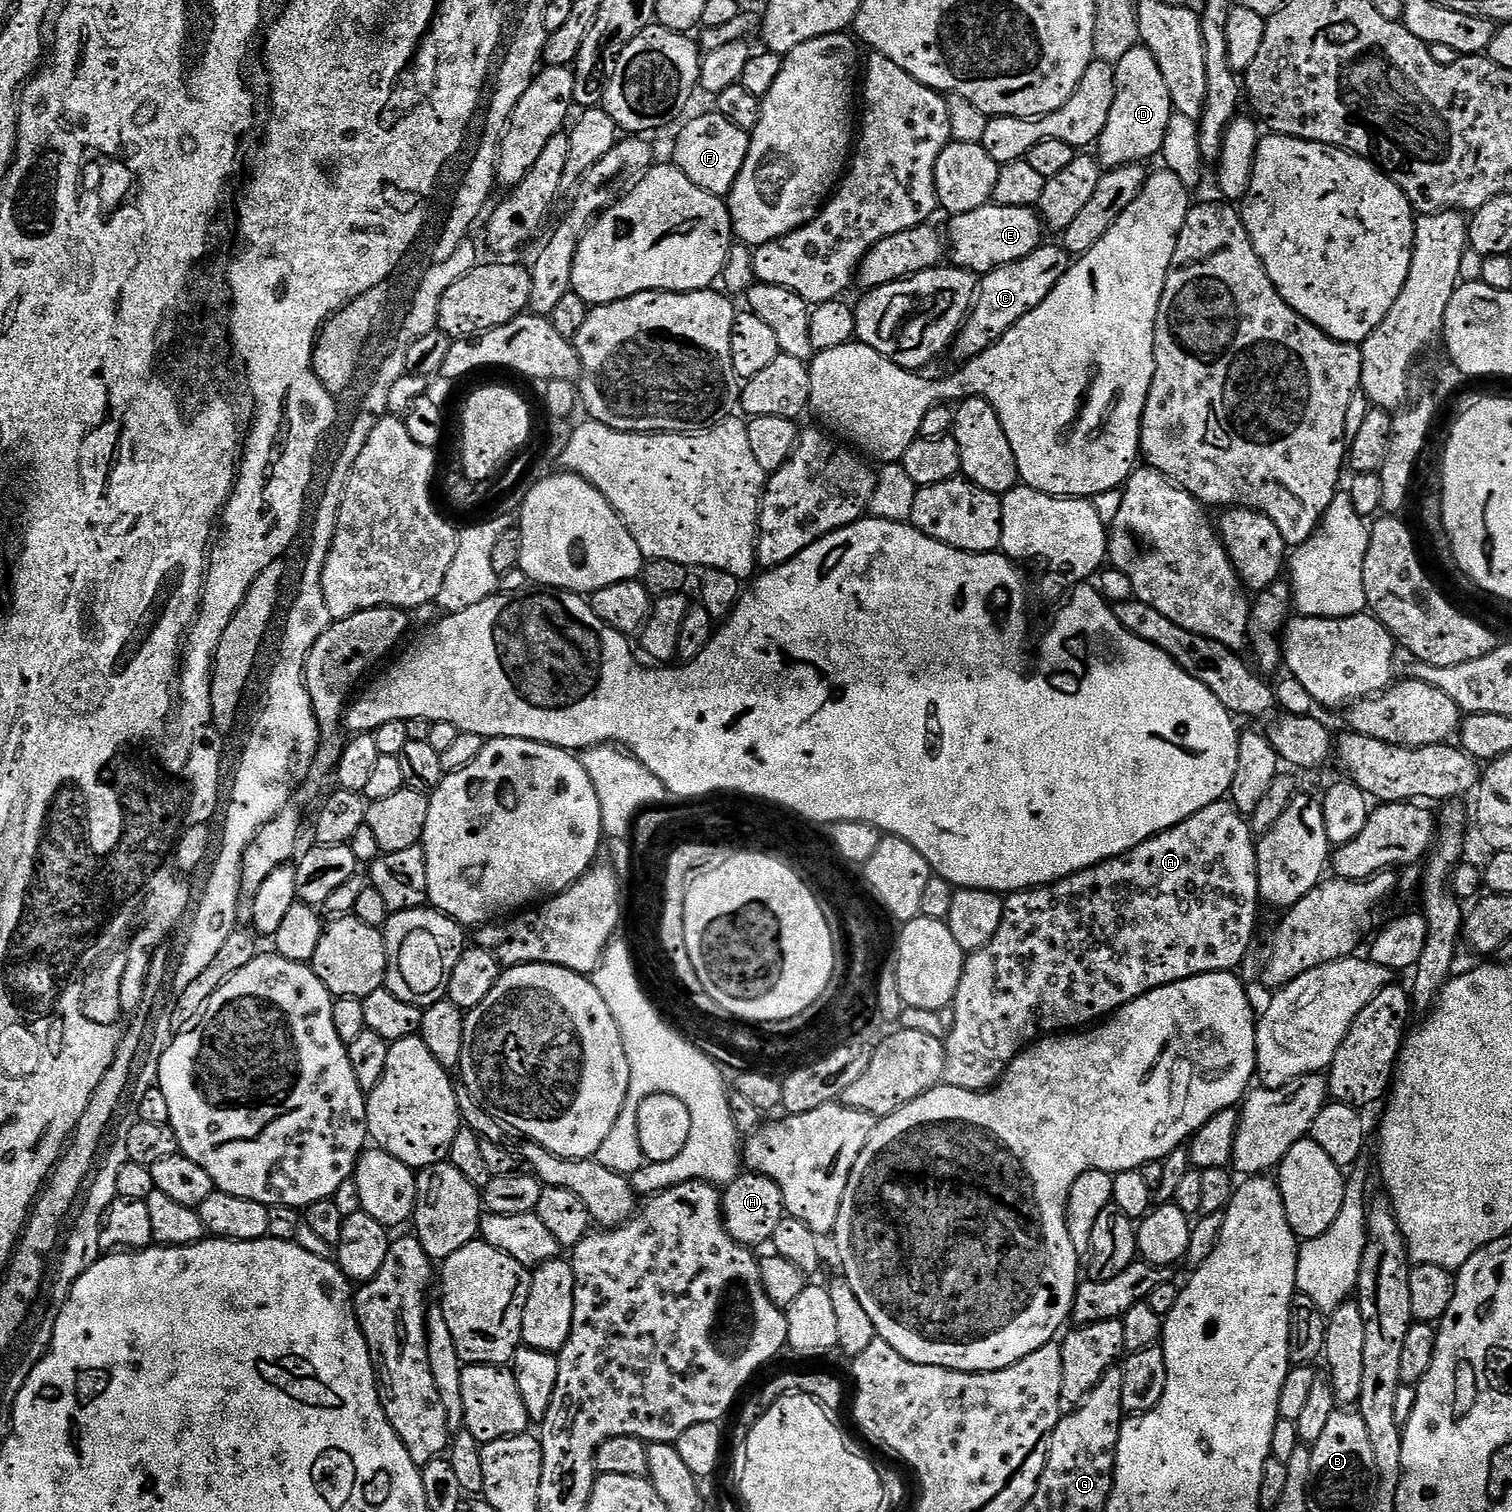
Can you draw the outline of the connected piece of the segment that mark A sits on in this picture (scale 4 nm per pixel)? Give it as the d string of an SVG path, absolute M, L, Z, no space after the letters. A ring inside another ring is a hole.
M1225 798L1198 810L1198 814L1186 818L1178 826L1134 846L1134 850L1126 854L1090 866L1053 884L1043 884L1040 888L1027 888L1021 892L1011 893L1004 902L1002 926L998 926L998 934L994 934L994 938L990 938L990 942L986 942L982 950L967 953L964 961L962 982L958 982L958 990L950 1009L952 1029L944 1040L946 1066L943 1083L971 1092L991 1089L1004 1075L1009 1062L1045 1034L1060 1034L1065 1030L1080 1030L1085 1026L1095 1025L1111 1016L1117 1008L1155 988L1191 976L1239 969L1244 963L1244 957L1249 955L1251 948L1248 947L1251 946L1252 935L1256 932L1256 907L1261 907L1262 904L1258 886L1256 846L1257 841L1254 839L1251 823L1246 819L1245 813L1236 809L1231 799Z

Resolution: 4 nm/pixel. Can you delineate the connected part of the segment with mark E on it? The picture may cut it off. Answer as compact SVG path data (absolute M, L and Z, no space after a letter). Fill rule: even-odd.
M989 202L969 213L953 215L946 227L946 248L951 263L968 272L985 274L995 268L1016 263L1045 243L1046 225L1035 207L1002 206Z

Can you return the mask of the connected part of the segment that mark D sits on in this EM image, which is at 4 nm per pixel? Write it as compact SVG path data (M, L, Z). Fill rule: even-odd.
M1143 46L1128 51L1114 66L1114 106L1110 106L1110 118L1106 118L1106 130L1098 141L1098 159L1101 169L1117 168L1127 164L1148 162L1151 156L1160 156L1162 142L1166 138L1166 126L1170 126L1173 106L1170 90L1162 79L1162 70L1154 60L1154 54Z

